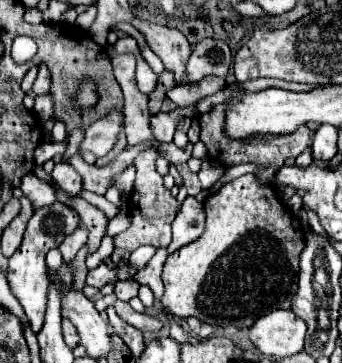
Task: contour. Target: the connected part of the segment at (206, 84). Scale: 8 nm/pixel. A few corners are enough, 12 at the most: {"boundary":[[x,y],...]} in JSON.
{"boundary":[[208,77],[176,85],[166,97],[178,107],[202,101],[220,91],[224,79]]}

